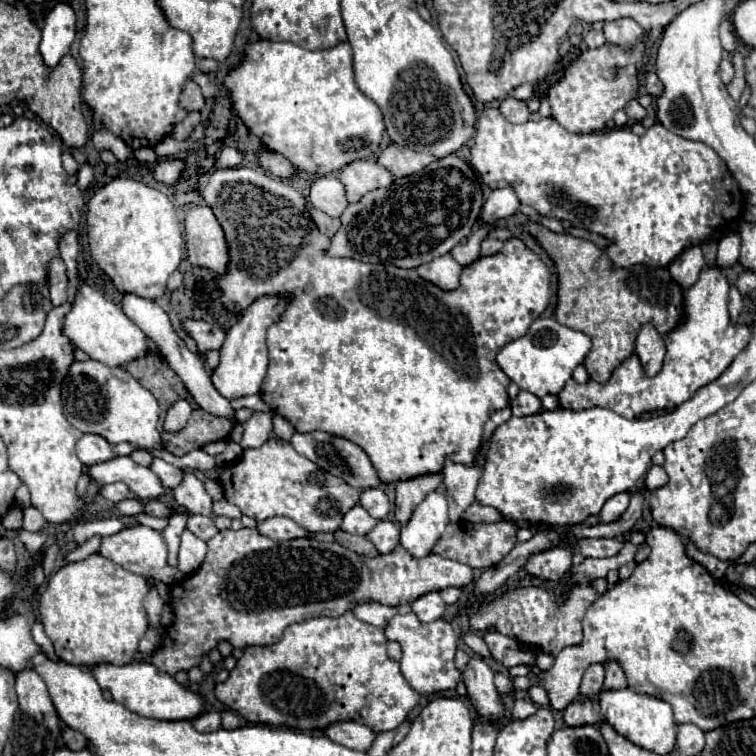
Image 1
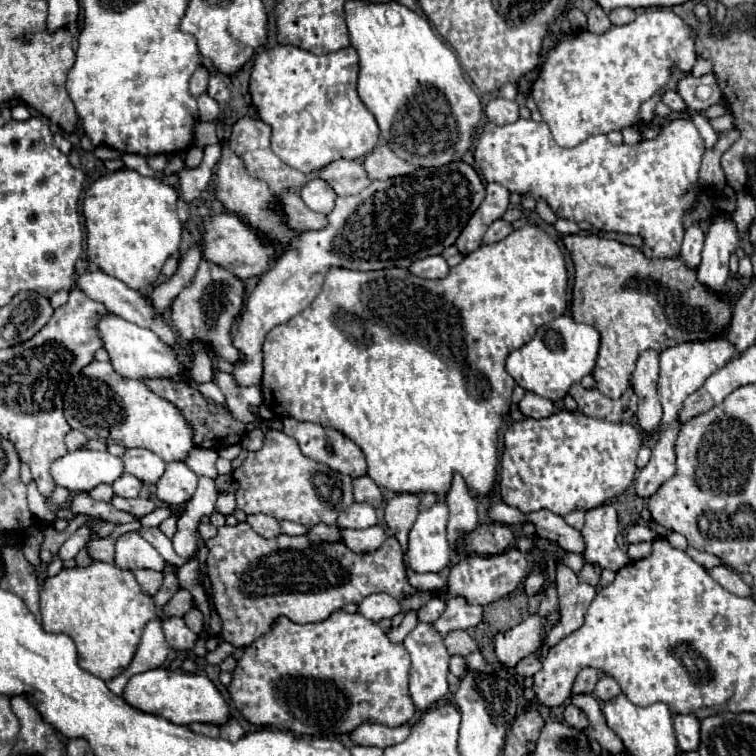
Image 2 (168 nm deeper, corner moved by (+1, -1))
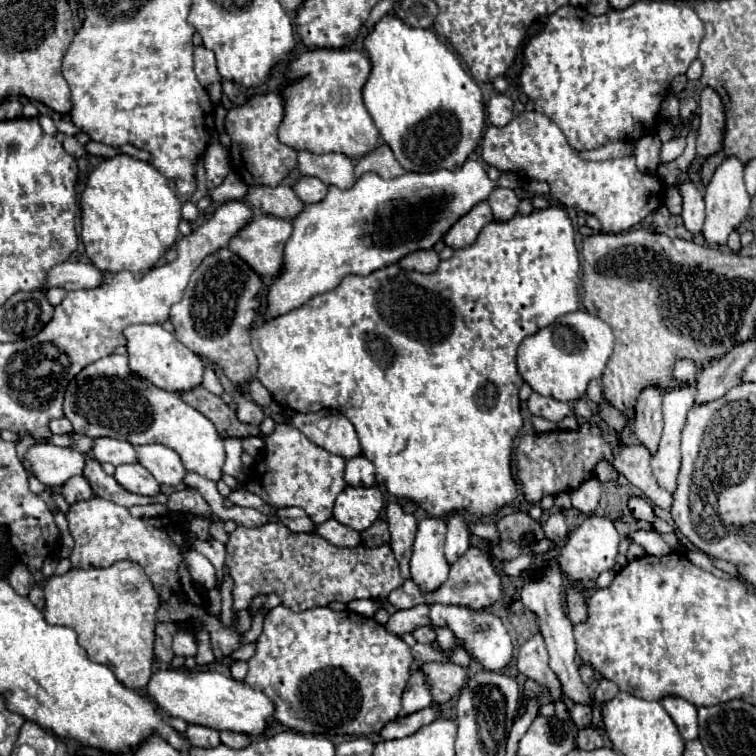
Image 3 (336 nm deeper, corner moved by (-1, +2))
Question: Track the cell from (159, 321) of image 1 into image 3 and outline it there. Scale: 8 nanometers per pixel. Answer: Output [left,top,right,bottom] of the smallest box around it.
[44,261,102,291]

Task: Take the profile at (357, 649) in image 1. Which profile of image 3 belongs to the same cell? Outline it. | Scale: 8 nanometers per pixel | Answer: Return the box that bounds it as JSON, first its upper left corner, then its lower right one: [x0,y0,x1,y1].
[246,607,412,735]

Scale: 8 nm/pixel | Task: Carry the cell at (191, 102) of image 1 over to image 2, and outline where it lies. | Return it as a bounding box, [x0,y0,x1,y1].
[190,66,208,98]

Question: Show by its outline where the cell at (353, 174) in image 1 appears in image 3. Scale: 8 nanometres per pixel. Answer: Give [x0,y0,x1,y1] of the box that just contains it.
[298,151,354,189]

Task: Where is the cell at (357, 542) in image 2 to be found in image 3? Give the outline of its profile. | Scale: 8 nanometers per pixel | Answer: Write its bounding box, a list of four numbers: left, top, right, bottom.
[314,519,360,547]

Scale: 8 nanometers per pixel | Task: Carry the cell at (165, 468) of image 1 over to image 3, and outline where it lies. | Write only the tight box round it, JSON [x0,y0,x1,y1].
[88,437,138,465]

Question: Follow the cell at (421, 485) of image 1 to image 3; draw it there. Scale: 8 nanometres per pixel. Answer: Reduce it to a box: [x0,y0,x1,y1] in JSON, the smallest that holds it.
[386,503,416,577]

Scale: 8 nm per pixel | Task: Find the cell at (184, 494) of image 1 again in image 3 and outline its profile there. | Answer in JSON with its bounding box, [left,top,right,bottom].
[136,445,186,487]

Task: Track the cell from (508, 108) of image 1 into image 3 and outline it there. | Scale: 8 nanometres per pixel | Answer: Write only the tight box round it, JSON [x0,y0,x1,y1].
[488,95,514,127]

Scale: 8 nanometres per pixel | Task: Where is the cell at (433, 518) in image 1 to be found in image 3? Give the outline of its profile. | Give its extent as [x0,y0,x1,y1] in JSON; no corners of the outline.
[410,517,450,593]

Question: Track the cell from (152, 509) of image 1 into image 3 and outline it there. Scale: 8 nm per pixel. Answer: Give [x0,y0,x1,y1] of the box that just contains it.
[84,459,166,507]

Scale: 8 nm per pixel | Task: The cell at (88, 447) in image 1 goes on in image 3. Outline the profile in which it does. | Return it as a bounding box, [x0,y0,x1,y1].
[48,417,72,435]

